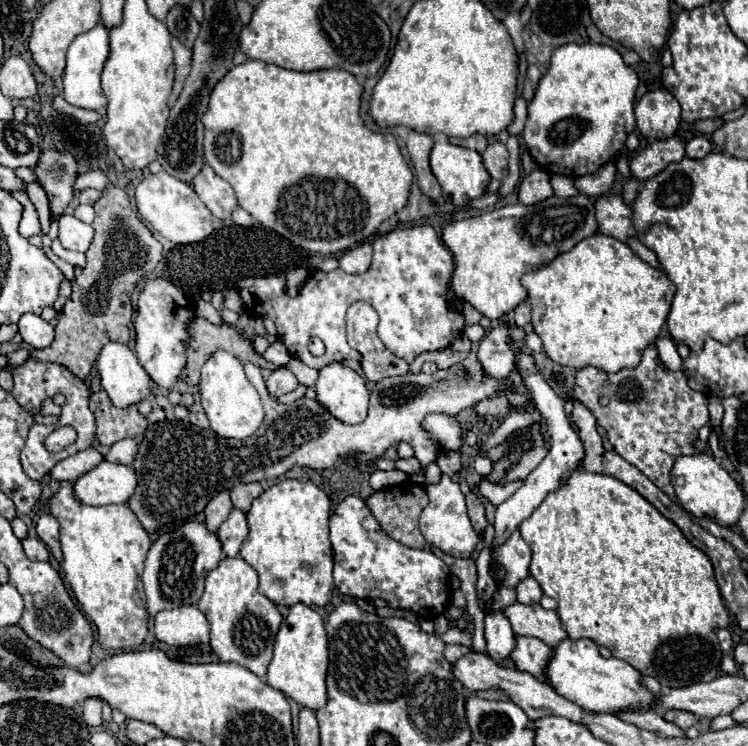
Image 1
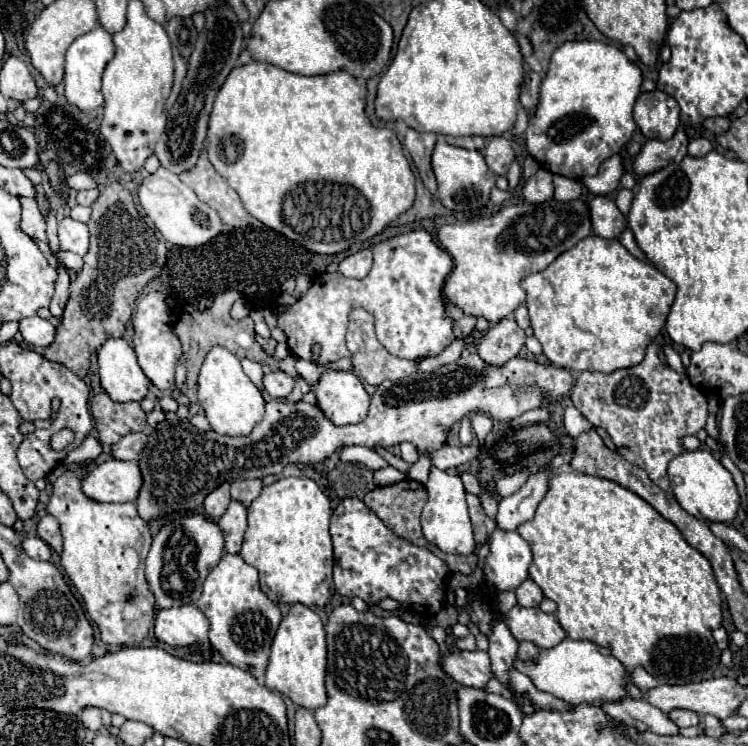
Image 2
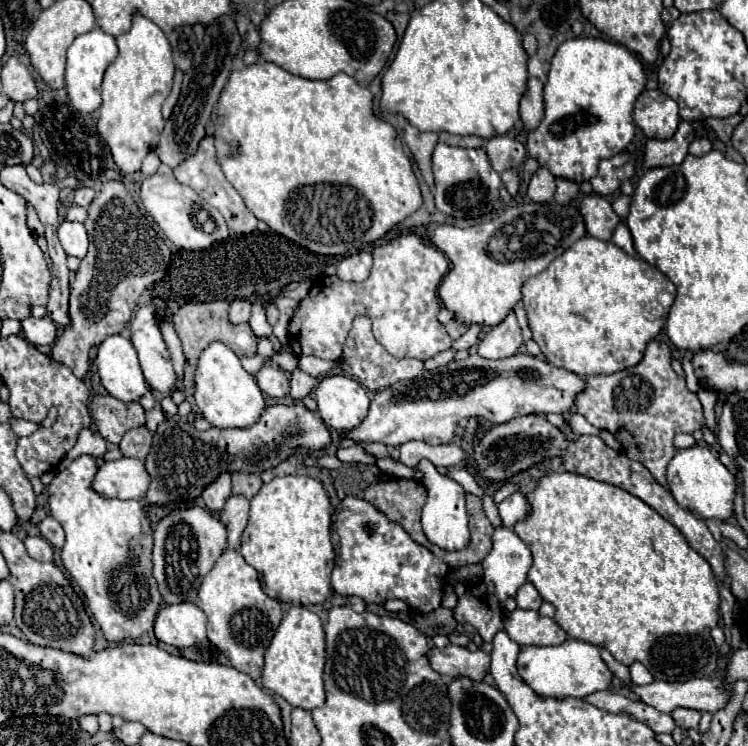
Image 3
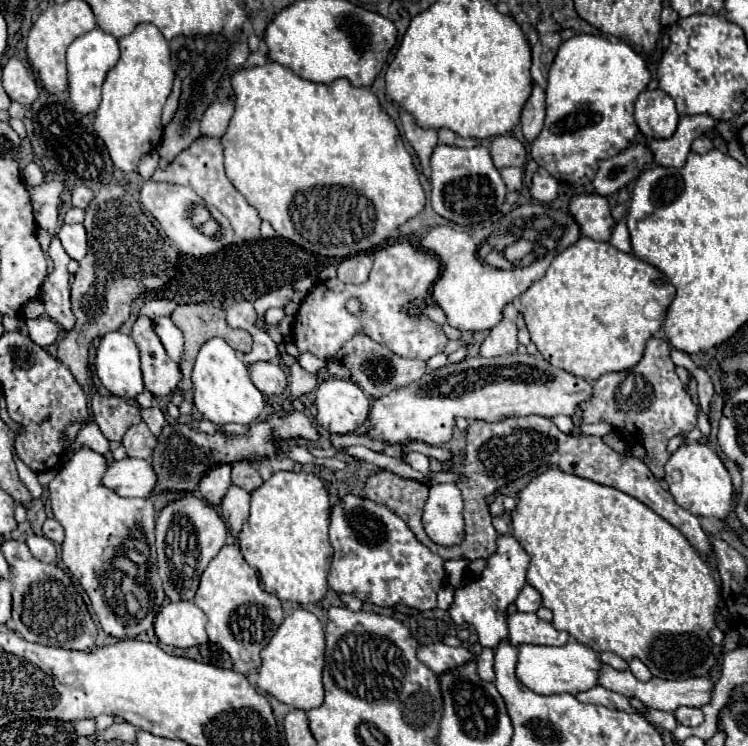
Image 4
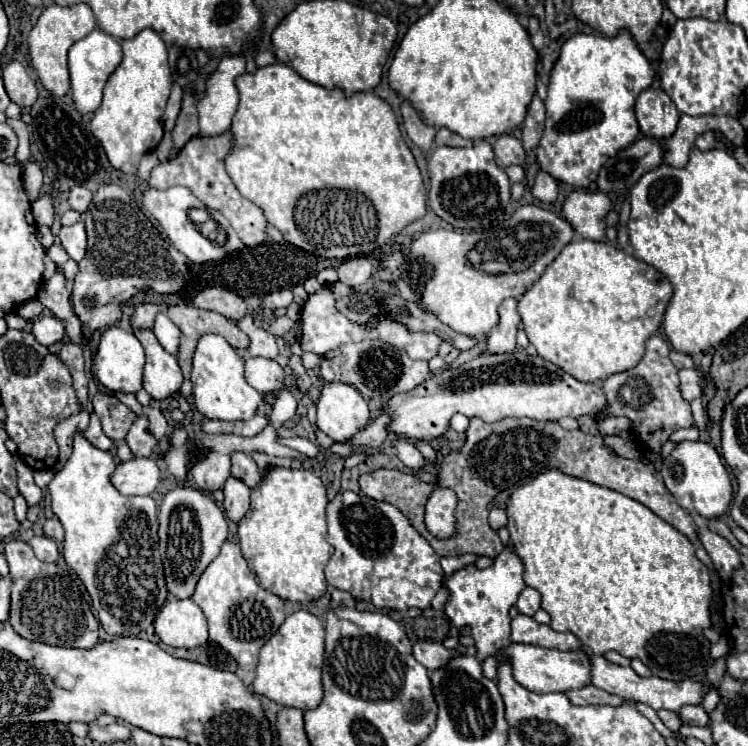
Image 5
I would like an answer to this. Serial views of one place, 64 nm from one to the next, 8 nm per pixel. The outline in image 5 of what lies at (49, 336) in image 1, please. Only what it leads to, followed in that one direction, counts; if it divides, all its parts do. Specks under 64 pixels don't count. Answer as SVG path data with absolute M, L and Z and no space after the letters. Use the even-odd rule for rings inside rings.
M40 314L32 324L32 334L40 344L50 346L64 338L64 324L52 314Z

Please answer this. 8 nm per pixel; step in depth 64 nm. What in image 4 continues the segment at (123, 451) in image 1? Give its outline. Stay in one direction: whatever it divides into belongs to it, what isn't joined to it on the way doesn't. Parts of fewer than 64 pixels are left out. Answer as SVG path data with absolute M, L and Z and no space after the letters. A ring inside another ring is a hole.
M140 422L140 424L134 424L132 428L128 428L122 444L128 450L128 456L150 460L154 448L156 448L156 436L148 430L146 422Z

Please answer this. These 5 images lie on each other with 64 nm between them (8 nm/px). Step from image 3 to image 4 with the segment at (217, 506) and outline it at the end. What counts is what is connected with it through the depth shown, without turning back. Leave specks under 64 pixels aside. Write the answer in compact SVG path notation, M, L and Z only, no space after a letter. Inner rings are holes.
M214 464L202 474L198 482L198 490L204 500L216 506L224 498L228 484L230 484L230 464Z

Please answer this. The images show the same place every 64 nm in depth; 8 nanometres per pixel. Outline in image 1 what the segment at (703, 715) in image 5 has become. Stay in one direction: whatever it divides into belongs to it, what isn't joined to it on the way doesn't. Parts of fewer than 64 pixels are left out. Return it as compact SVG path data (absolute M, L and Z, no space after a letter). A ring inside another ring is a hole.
M666 710L664 712L664 718L676 726L680 726L682 730L694 726L698 722L698 718L692 714L692 712L686 712L686 710Z

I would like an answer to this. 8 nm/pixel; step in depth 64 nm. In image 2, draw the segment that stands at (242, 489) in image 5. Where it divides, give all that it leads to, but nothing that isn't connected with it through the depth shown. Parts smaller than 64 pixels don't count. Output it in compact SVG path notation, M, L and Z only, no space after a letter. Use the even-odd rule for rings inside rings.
M232 500L228 510L224 512L224 516L218 520L218 526L222 528L224 538L226 538L226 552L230 552L230 554L240 552L244 530L248 524L246 514L248 514L248 508L242 502Z

